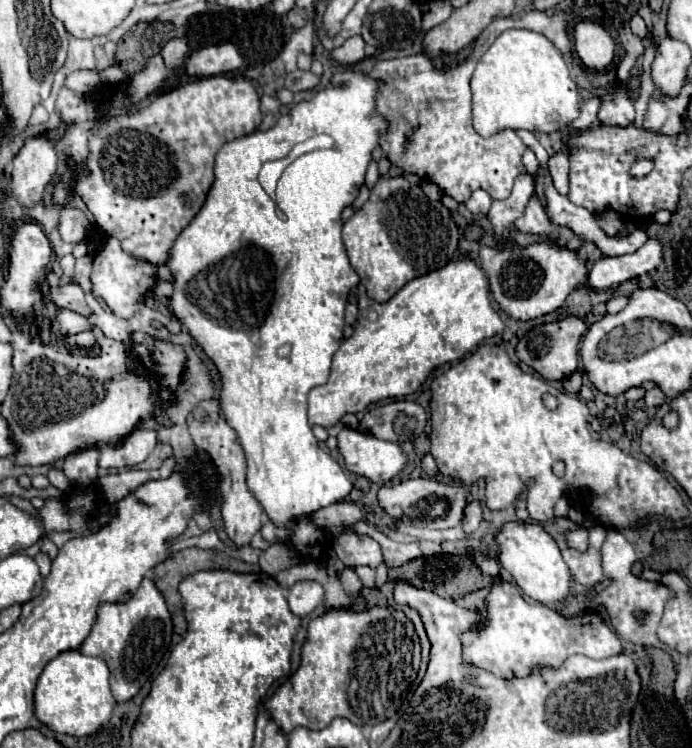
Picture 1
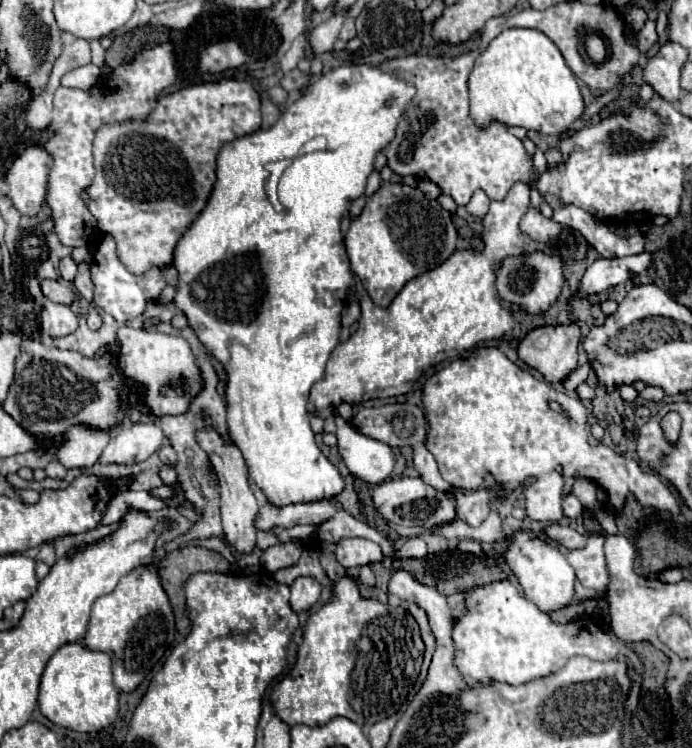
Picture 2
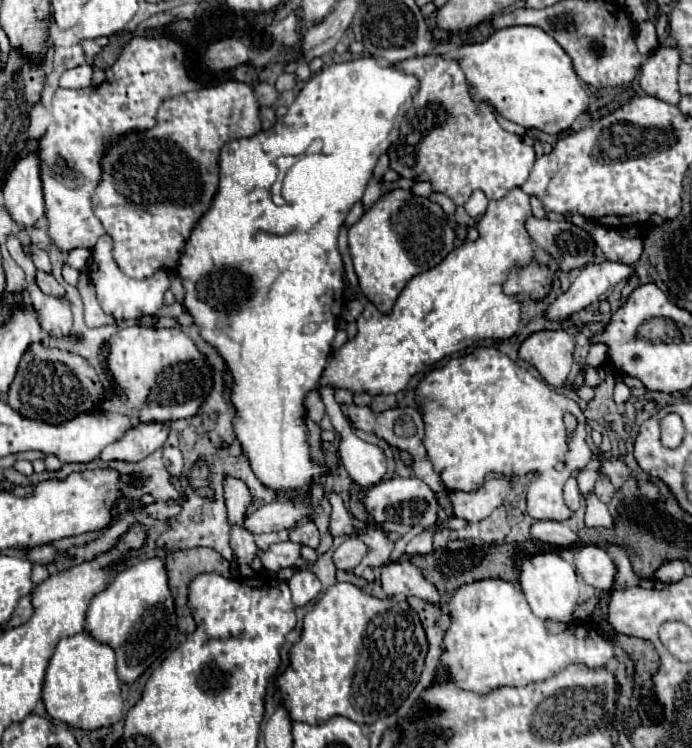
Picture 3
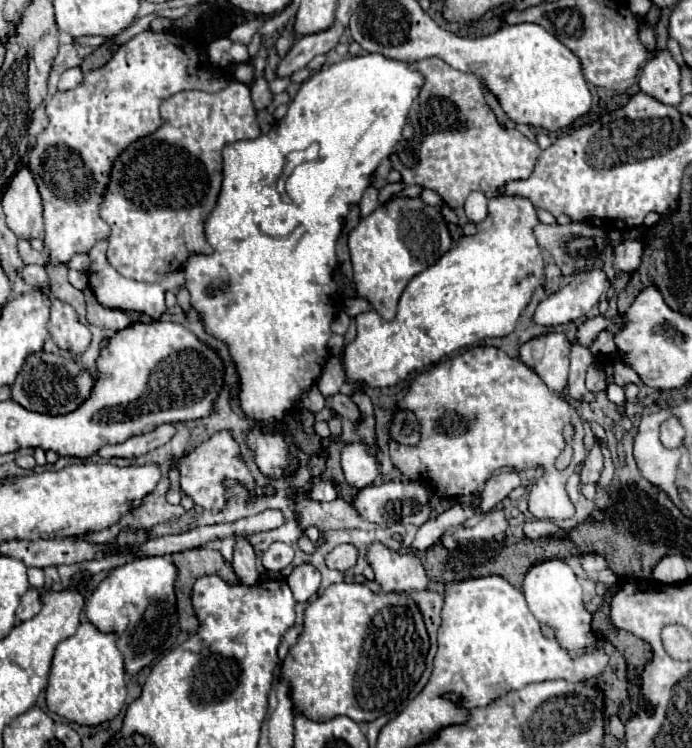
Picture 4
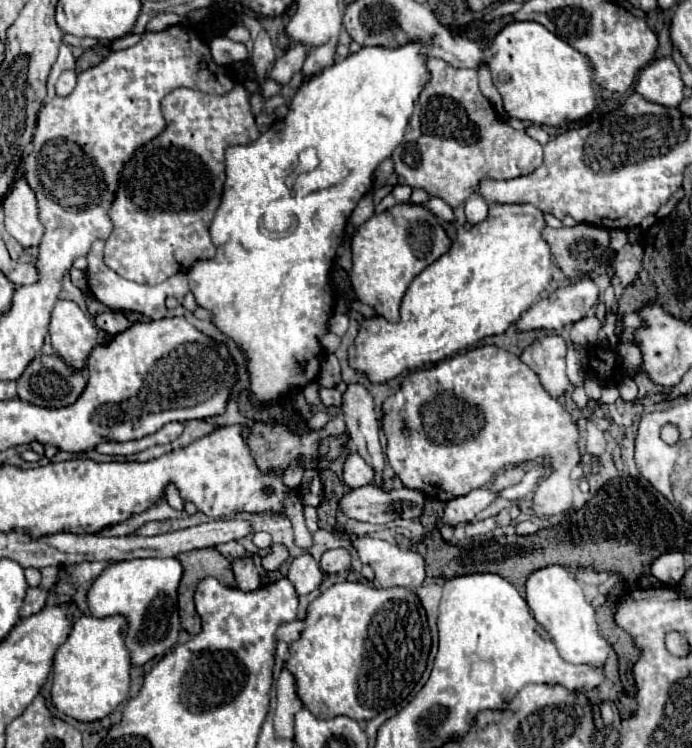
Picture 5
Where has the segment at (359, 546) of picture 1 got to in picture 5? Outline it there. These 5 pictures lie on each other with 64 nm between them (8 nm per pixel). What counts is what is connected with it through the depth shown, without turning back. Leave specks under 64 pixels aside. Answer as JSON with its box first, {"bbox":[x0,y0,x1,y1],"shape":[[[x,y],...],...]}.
{"bbox":[320,548,350,574],"shape":[[[346,548],[326,550],[320,560],[320,570],[324,574],[338,574],[342,570],[350,568],[350,552]]]}

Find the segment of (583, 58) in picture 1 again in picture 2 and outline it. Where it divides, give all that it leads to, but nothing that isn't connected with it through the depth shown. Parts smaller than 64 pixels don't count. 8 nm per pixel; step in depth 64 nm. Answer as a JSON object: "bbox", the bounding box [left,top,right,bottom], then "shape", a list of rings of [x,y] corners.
{"bbox":[586,34,608,62],"shape":[[[588,34],[586,36],[586,54],[590,56],[590,60],[594,62],[602,62],[608,54],[608,46],[602,40],[600,34]]]}

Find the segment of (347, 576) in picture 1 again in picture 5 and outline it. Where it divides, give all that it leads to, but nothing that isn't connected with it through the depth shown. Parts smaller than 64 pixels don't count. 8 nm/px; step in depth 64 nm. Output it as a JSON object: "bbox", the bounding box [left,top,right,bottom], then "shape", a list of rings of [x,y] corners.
{"bbox":[286,582,432,720],"shape":[[[342,582],[330,586],[310,602],[302,636],[290,644],[286,668],[294,674],[298,696],[318,718],[350,716],[370,720],[386,708],[400,706],[420,680],[430,654],[432,638],[426,612],[420,598],[408,588],[376,588],[360,582]]]}

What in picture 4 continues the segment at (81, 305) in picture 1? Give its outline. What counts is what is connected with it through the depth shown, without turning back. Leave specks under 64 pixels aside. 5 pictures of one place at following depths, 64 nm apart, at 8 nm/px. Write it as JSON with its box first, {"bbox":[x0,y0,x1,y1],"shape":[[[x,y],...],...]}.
{"bbox":[18,266,50,288],"shape":[[[24,266],[18,270],[18,276],[34,288],[48,288],[50,286],[50,278],[48,278],[44,266]]]}

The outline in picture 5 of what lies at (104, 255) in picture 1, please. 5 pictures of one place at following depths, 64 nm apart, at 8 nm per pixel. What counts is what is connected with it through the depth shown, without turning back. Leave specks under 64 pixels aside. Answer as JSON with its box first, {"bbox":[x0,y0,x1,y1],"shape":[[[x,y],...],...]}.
{"bbox":[88,240,188,320],"shape":[[[98,240],[92,244],[90,252],[88,252],[88,286],[92,290],[92,294],[96,296],[96,300],[104,306],[108,306],[110,310],[118,310],[118,312],[140,312],[152,320],[164,318],[166,316],[166,306],[164,300],[168,296],[174,296],[178,300],[182,300],[188,292],[188,278],[186,274],[174,274],[168,280],[164,280],[162,284],[156,286],[146,286],[146,284],[138,284],[138,282],[130,282],[122,276],[118,276],[114,270],[110,270],[104,260],[102,260],[102,250],[104,250],[104,240]]]}

